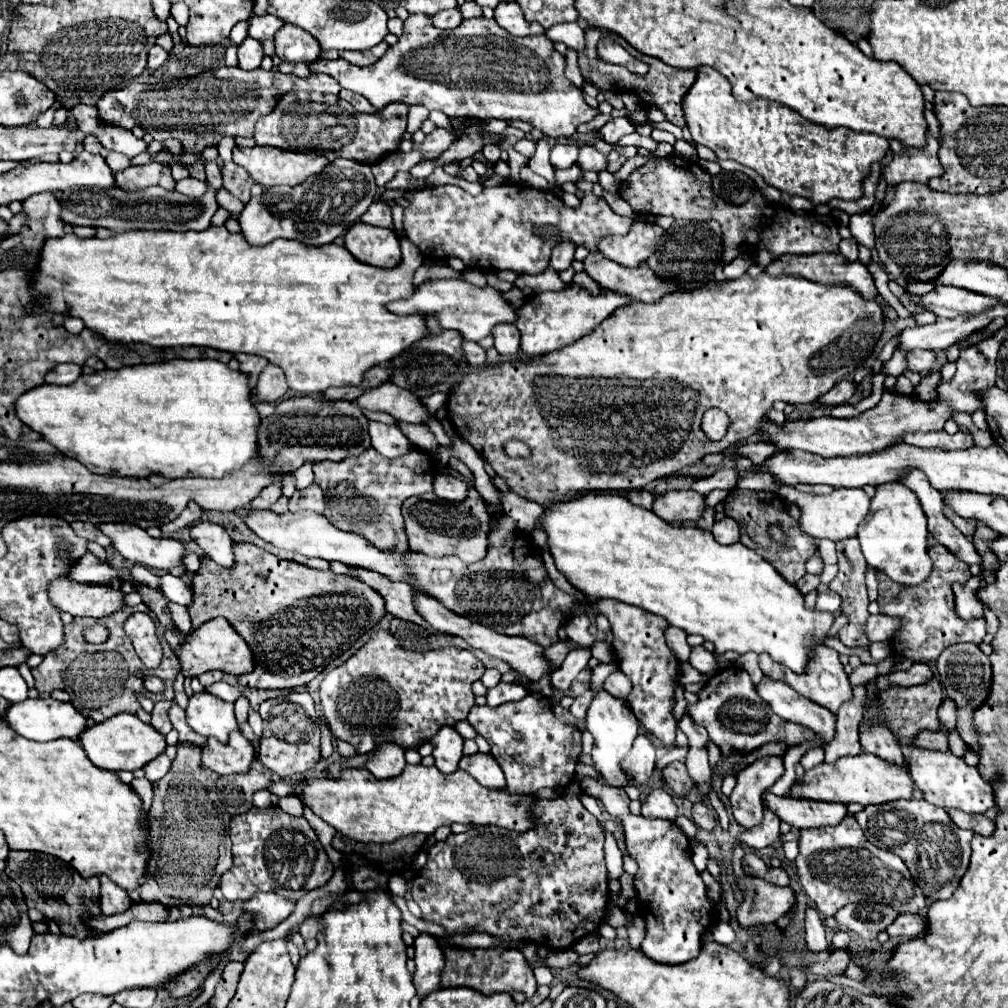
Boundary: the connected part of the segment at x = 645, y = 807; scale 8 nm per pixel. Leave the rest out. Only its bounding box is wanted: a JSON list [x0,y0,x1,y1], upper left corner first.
[641,788,677,820]

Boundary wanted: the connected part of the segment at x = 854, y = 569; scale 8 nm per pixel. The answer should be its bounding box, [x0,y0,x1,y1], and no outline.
[829,538,871,650]

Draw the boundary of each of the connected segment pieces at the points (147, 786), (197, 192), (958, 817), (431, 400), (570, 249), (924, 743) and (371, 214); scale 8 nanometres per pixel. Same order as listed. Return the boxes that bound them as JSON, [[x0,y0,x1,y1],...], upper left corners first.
[[131,778,153,812],[175,178,207,198],[947,810,995,836],[421,392,447,417],[549,242,575,272],[911,724,949,750],[361,196,393,228]]

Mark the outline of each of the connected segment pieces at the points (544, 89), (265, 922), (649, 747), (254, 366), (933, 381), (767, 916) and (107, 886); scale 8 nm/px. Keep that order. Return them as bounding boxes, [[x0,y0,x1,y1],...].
[[311,14,599,138],[243,892,295,930],[623,734,655,784],[235,354,269,388],[915,370,941,400],[737,876,795,928],[101,874,133,916]]

